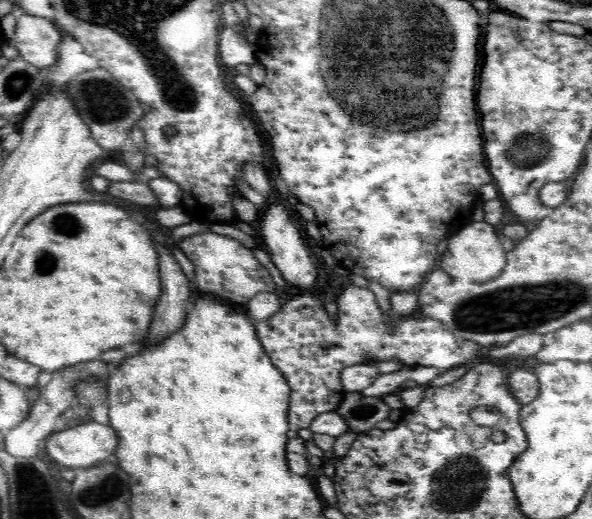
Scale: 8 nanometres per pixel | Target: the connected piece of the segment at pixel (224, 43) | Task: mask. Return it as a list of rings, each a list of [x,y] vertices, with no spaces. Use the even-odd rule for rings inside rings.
[[[227,25],[220,30],[218,46],[220,60],[228,68],[238,66],[238,64],[252,65],[257,62],[254,46],[242,34]]]

